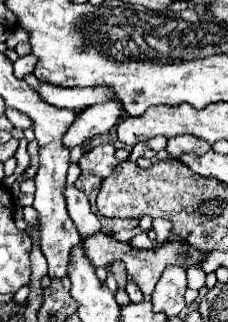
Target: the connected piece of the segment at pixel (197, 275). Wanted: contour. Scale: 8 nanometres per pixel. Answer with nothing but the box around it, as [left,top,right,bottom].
[187,266,205,290]

